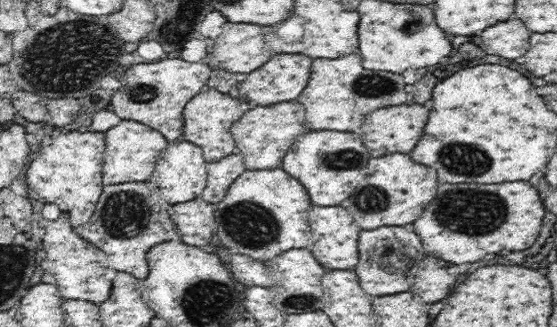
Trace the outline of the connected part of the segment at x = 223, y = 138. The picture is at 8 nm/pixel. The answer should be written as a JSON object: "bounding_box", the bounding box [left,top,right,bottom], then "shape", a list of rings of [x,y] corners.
{"bounding_box":[183,88,253,163],"shape":[[[205,88],[185,105],[183,131],[185,140],[202,148],[207,163],[219,162],[222,158],[237,152],[230,128],[249,108],[253,108],[253,106],[243,105],[231,95],[223,94],[215,89]]]}

